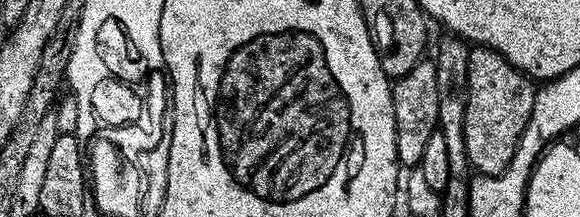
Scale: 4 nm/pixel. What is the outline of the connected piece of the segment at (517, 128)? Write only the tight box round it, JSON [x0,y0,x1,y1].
[464,46,536,176]

